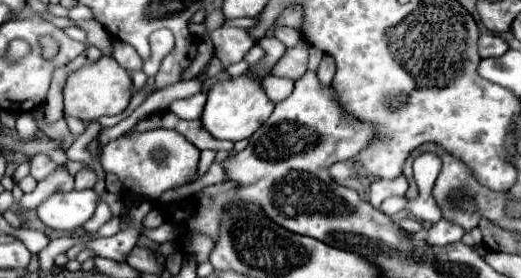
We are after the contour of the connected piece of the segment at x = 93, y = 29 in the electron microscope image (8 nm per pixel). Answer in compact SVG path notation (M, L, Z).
M86 19L86 21L74 21L76 27L86 31L86 43L98 47L102 53L112 55L114 53L114 43L110 41L110 33L94 19Z

